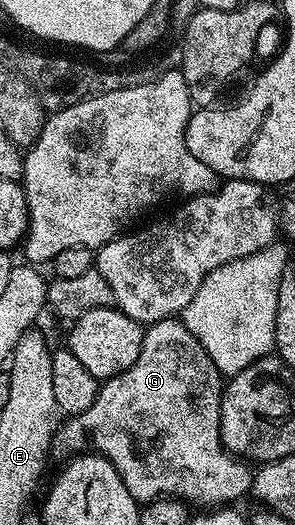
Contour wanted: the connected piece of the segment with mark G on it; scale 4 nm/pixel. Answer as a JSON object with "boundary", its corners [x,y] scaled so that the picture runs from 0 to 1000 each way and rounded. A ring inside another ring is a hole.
{"boundary":[[[600,604],[559,606],[539,613],[505,615],[492,623],[481,640],[481,669],[475,678],[461,678],[461,693],[447,693],[447,701],[434,701],[420,709],[407,709],[393,716],[356,722],[332,737],[332,752],[312,770],[312,777],[298,777],[298,785],[281,789],[254,789],[220,798],[224,806],[193,813],[183,838],[176,844],[186,859],[214,857],[224,869],[261,869],[281,863],[285,853],[305,861],[329,861],[346,870],[366,874],[393,891],[393,899],[407,899],[407,907],[420,914],[420,926],[434,930],[434,937],[447,937],[447,945],[471,960],[519,956],[529,949],[614,949],[620,956],[647,966],[668,968],[753,968],[769,960],[793,960],[803,949],[820,949],[831,941],[851,939],[861,924],[864,897],[824,874],[786,870],[776,857],[753,848],[753,832],[746,830],[746,770],[753,768],[753,745],[759,741],[759,716],[732,701],[732,693],[705,678],[705,670],[678,653],[658,650],[651,632],[637,632],[627,613]]]}

